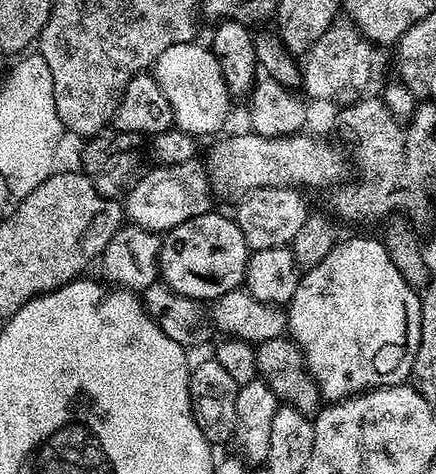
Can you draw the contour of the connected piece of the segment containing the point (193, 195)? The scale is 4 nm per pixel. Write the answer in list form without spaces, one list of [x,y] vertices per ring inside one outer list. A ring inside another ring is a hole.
[[[193,159],[185,163],[155,166],[155,169],[142,174],[127,190],[123,205],[126,219],[156,234],[166,234],[189,218],[200,216],[212,209],[213,187],[207,177],[206,167]]]

